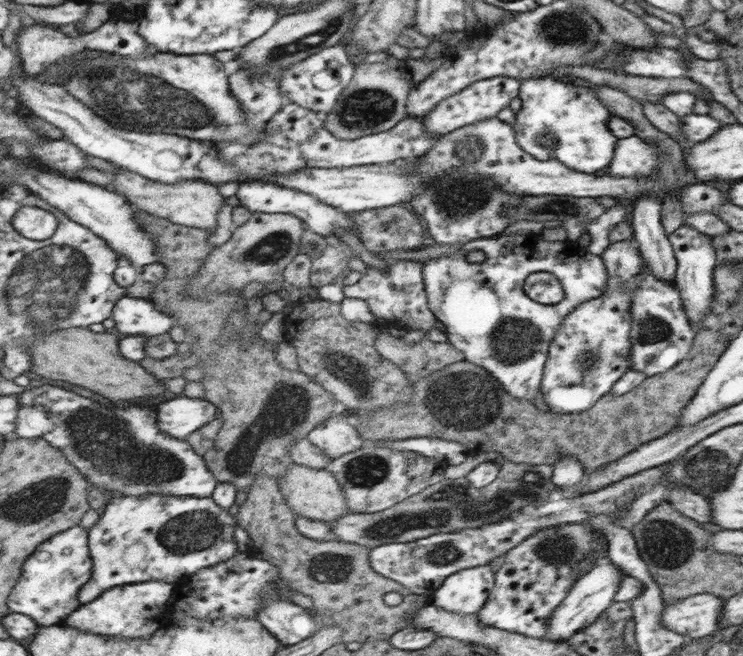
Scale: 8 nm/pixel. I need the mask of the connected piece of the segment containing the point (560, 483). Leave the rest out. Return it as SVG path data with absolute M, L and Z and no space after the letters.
M564 454L560 460L556 460L554 473L552 474L552 483L558 487L567 488L573 498L578 499L586 495L582 480L585 478L583 466L574 456Z

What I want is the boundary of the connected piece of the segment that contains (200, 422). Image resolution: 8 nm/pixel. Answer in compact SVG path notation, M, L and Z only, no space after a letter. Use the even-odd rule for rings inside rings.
M179 396L159 405L160 428L170 436L188 439L208 423L220 418L222 409L202 399Z

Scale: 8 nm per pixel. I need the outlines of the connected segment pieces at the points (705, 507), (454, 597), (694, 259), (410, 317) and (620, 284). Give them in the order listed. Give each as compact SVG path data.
M674 488L666 499L673 506L676 512L694 521L709 522L713 520L712 508L709 500L690 488Z
M490 564L459 569L451 574L434 592L430 604L447 612L472 615L486 607L495 588L495 570Z
M686 224L680 225L669 236L675 256L678 258L678 272L676 280L674 280L674 286L678 288L683 299L683 306L690 318L691 326L698 334L698 332L708 329L708 315L712 314L712 310L716 309L716 288L713 272L718 263L718 256L716 256L714 238Z
M398 260L390 261L390 265L386 273L368 266L369 269L362 272L358 282L343 287L344 296L366 301L375 318L385 318L389 326L400 326L407 330L419 329L424 332L438 326L438 318L430 308L430 299L424 288L421 268L423 264L420 261Z
M633 239L612 243L602 256L608 276L604 294L570 312L548 347L540 390L550 410L560 415L586 413L597 406L631 368L632 292L642 282L643 256Z

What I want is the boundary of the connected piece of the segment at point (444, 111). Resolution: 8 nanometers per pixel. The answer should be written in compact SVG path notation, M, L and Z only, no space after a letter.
M495 77L494 79L480 80L478 83L464 88L458 94L448 96L438 104L434 111L422 116L420 120L424 122L427 132L440 136L448 135L457 129L495 118L502 108L510 106L510 102L519 96L522 86L523 80L515 78Z

